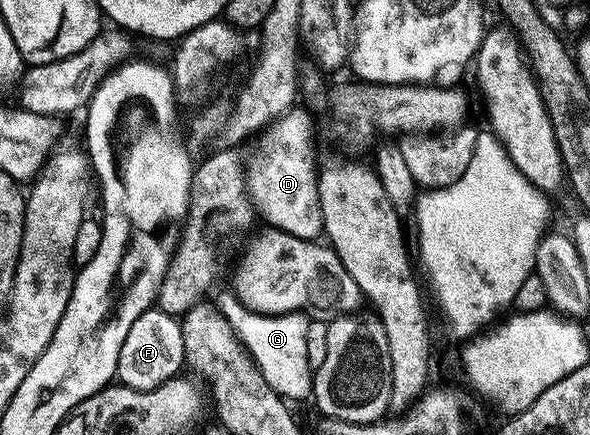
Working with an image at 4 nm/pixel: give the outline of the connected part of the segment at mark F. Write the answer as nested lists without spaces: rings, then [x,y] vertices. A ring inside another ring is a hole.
[[[151,309],[140,313],[124,345],[120,345],[117,382],[136,390],[154,390],[157,386],[177,376],[186,363],[184,337],[175,316],[170,316],[166,309]],[[162,310],[162,311],[158,311]]]

